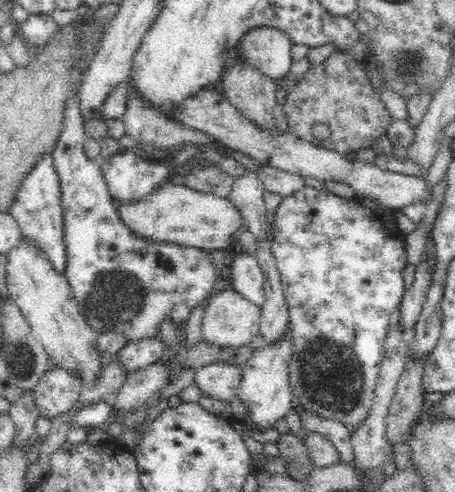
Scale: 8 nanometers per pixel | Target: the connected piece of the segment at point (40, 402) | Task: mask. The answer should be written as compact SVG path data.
M63 368L46 371L34 388L34 401L39 416L56 418L74 408L83 389L81 380Z

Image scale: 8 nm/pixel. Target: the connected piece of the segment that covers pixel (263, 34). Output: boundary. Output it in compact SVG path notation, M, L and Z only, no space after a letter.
M273 26L256 27L240 40L236 56L245 56L254 67L270 78L282 78L292 66L290 36Z

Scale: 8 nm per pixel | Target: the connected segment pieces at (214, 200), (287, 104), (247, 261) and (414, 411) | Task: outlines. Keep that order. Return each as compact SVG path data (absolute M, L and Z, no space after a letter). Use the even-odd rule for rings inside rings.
M180 181L165 182L144 200L121 204L116 209L132 231L158 241L174 241L186 246L202 248L206 252L221 250L232 244L232 238L244 226L244 215L236 203L211 192L194 190Z
M337 50L325 61L313 66L310 65L304 76L296 82L296 86L290 88L290 92L286 94L283 109L288 130L316 146L336 151L341 155L370 148L370 146L374 146L374 142L380 136L386 136L386 132L388 132L388 128L390 128L393 121L392 114L390 114L390 110L386 108L386 104L382 100L381 90L378 92L378 89L374 87L370 75L368 75L368 65L364 61ZM317 124L324 124L330 128L330 135L327 138L318 139L314 137L312 128Z
M244 249L242 252L236 252L224 274L238 293L248 297L256 305L262 306L266 296L264 290L266 277L260 263L258 263L256 254Z
M410 360L399 376L386 420L386 436L391 444L403 442L405 432L420 417L426 405L426 394L421 387L422 373L423 363Z

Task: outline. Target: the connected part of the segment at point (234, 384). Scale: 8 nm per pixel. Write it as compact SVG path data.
M217 362L195 370L195 380L202 396L211 396L229 402L237 396L242 380L242 369L238 363Z

